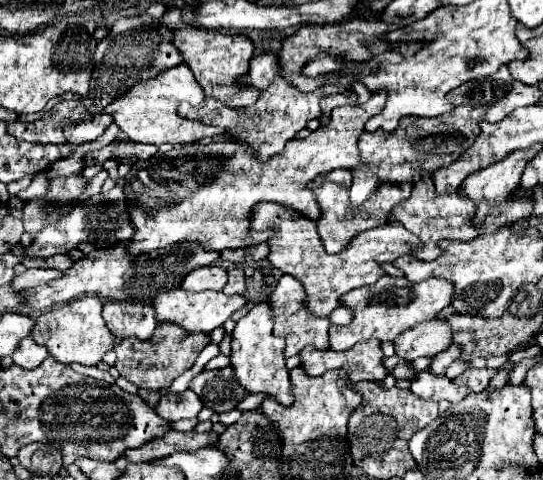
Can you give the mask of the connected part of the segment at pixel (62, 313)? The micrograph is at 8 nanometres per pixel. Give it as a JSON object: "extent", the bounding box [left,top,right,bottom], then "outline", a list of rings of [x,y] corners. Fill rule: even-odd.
{"extent":[31,296,115,366],"outline":[[[97,296],[71,300],[69,304],[51,308],[45,314],[41,314],[33,326],[31,336],[37,344],[47,346],[49,354],[63,364],[79,362],[85,366],[95,366],[101,362],[103,354],[107,354],[115,346],[115,336],[105,326],[101,318],[101,310],[103,310],[103,302]]]}

